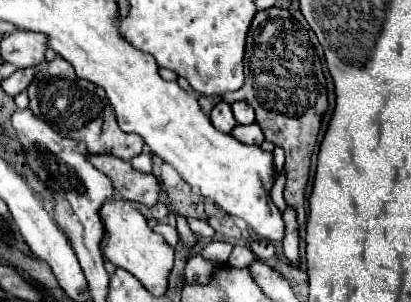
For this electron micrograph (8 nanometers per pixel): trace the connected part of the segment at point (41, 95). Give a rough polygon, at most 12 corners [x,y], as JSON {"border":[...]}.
{"border":[[56,57],[28,87],[30,109],[92,155],[130,161],[102,87]]}

